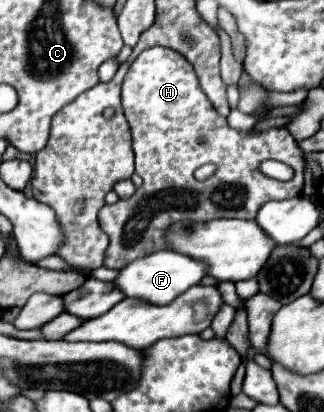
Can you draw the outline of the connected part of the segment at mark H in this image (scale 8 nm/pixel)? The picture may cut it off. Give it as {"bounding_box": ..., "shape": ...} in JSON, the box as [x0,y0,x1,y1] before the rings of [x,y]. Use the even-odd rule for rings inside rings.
{"bounding_box":[98,48,304,270],"shape":[[[168,48],[144,50],[134,60],[134,64],[128,70],[128,76],[124,78],[122,106],[124,106],[124,116],[128,118],[128,124],[132,128],[136,174],[140,174],[144,182],[132,198],[118,200],[112,206],[104,206],[98,214],[100,228],[110,238],[110,246],[106,250],[106,264],[114,264],[114,270],[120,270],[126,264],[142,256],[148,256],[152,252],[168,250],[166,230],[174,222],[180,220],[208,222],[214,218],[256,218],[260,206],[270,200],[286,200],[286,198],[302,196],[304,154],[300,152],[300,148],[296,148],[296,140],[290,136],[290,132],[286,128],[272,128],[258,136],[250,136],[248,132],[238,132],[230,128],[226,118],[212,108],[210,100],[206,98],[204,90],[198,84],[198,76],[194,68],[178,52],[172,52]],[[200,138],[206,138],[206,142],[200,144]],[[264,158],[274,158],[294,168],[294,178],[288,182],[266,178],[258,170]],[[202,164],[218,166],[218,172],[206,182],[198,182],[194,178],[194,170],[200,168]]]}

